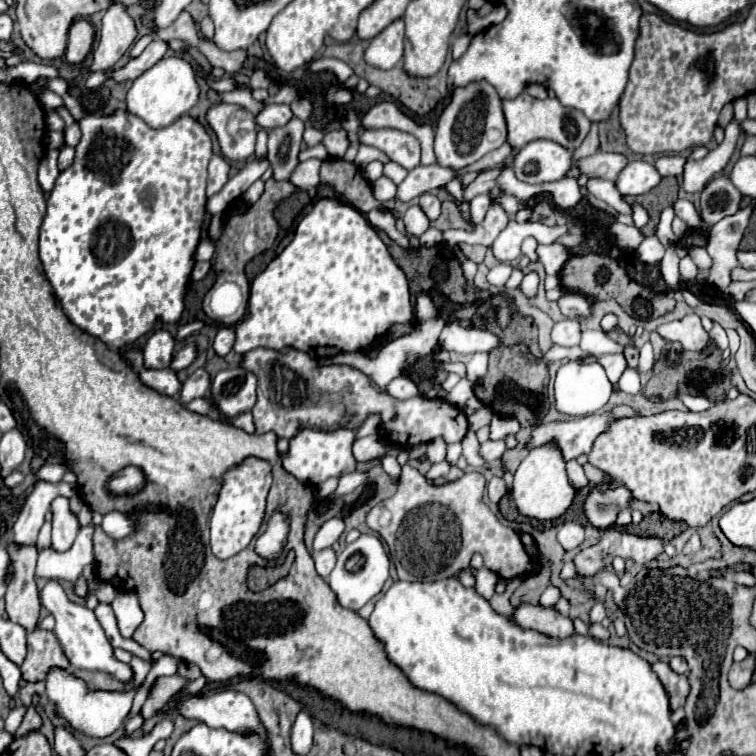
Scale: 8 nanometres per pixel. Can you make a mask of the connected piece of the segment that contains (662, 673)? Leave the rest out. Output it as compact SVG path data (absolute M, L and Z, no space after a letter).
M656 662L652 668L654 668L654 672L658 674L658 678L662 680L662 684L666 686L666 690L668 690L668 694L670 694L672 710L682 708L684 702L686 702L686 698L688 698L688 692L690 692L688 676L676 674L666 662Z

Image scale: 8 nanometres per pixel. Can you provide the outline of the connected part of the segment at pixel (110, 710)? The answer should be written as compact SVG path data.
M54 668L48 674L46 692L48 692L48 698L56 704L56 712L62 718L66 718L72 724L72 728L96 738L104 738L116 732L116 728L124 724L126 714L132 706L132 698L134 698L134 692L102 692L102 690L88 692L82 680L78 680L74 674L64 672L60 668Z

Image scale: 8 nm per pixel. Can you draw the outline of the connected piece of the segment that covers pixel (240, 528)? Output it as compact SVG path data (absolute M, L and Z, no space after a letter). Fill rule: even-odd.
M244 460L238 468L232 468L224 476L218 502L210 520L210 546L216 558L230 558L244 550L258 534L266 518L266 496L272 484L270 468L264 460Z

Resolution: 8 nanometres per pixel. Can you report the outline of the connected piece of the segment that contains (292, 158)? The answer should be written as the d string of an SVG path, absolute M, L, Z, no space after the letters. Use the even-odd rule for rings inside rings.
M296 116L286 126L268 132L268 160L272 170L276 172L276 180L288 180L292 170L296 168L296 156L300 152L302 134L304 122Z

